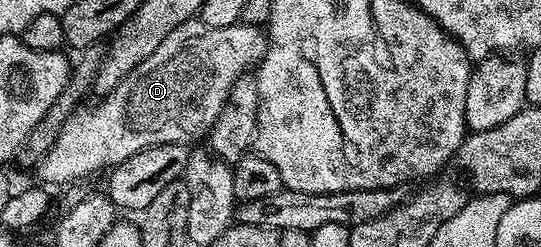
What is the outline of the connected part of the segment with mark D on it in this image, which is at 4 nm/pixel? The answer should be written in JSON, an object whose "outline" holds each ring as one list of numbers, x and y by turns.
{"outline":[[195,17,188,20,184,25,172,29,172,33,168,33,168,37,164,37,164,41,160,41,156,53,152,53,152,57,148,57,148,61,140,61,140,65,136,65,136,69,132,69,132,73,128,73,128,77,124,77,124,81,120,85,116,85,114,91,110,91,97,100,98,104,95,107,79,105,74,108,74,112,68,117,68,121,64,121,64,129,60,129,60,137,56,137,52,149,48,149,48,153,44,153,44,157,37,165,36,174,43,179,39,180,46,185,51,185,50,183,70,183,66,185,74,185,77,179,86,179,89,175,96,174,97,171,104,170,103,172,105,172,107,168,113,169,117,167,125,159,132,157,132,153,140,153,140,149,148,149,165,143,197,144,194,142,201,135,203,138,216,121,216,117,220,117,220,109,224,109,224,105,228,101,228,93,232,93,232,85,236,85,236,81,240,76,247,74,251,68,262,62,262,58,266,56,267,42,268,39,263,28,247,27,243,22,233,23,224,29,212,29,212,25,204,25,201,19]]}

